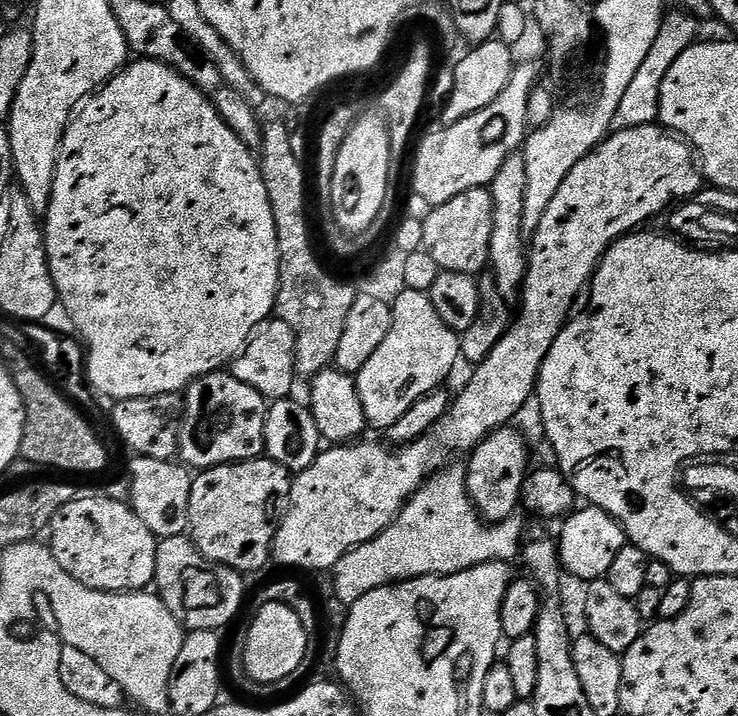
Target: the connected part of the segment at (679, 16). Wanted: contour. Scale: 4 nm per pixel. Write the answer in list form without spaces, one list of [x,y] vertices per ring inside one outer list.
[[[682,8],[675,9],[667,11],[664,15],[658,37],[656,37],[642,67],[638,70],[638,74],[634,77],[634,82],[631,82],[630,87],[626,88],[626,94],[622,97],[622,104],[618,107],[617,116],[613,120],[613,129],[619,130],[657,123],[660,115],[660,92],[663,90],[666,76],[682,52],[685,52],[699,39],[699,19]]]

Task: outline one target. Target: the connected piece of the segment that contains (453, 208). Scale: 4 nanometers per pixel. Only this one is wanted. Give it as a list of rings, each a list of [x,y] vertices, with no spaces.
[[[487,187],[471,188],[469,192],[450,198],[450,202],[435,205],[424,221],[423,251],[438,262],[445,272],[461,272],[476,276],[489,267],[490,236],[494,226],[494,202]]]

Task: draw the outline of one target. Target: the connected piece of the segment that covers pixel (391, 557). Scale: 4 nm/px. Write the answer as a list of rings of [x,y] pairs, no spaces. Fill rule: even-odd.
[[[456,467],[441,468],[408,499],[408,503],[400,509],[399,516],[385,532],[370,542],[358,545],[337,562],[334,569],[336,596],[344,606],[358,602],[358,598],[370,594],[370,590],[378,590],[402,580],[412,580],[415,576],[449,576],[491,560],[512,562],[515,556],[517,559],[521,555],[526,535],[519,519],[503,520],[501,524],[489,524],[481,520],[480,513],[468,497],[468,473],[463,467]]]

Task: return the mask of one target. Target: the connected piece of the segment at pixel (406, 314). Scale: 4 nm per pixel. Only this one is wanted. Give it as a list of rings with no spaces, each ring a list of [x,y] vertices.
[[[409,288],[401,293],[397,300],[391,301],[390,334],[386,334],[382,346],[374,350],[370,362],[354,377],[362,398],[362,410],[373,429],[394,426],[416,402],[439,389],[451,374],[456,360],[461,359],[460,336],[438,318],[438,310],[434,310],[428,293]]]

